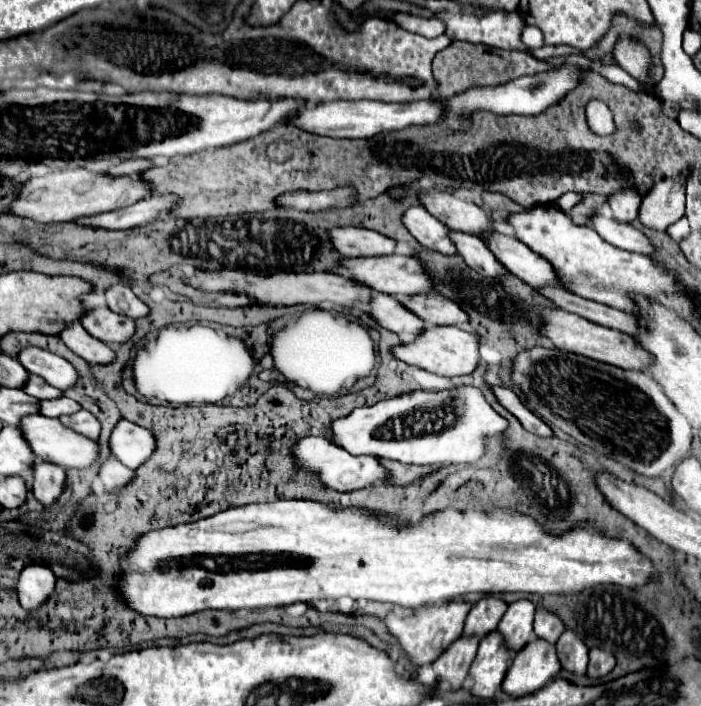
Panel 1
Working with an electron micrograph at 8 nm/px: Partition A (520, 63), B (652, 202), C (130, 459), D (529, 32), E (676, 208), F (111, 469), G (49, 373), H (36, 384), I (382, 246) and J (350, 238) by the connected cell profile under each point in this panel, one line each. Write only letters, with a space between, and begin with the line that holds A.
A
B E
C
D
F
G
H
I J

